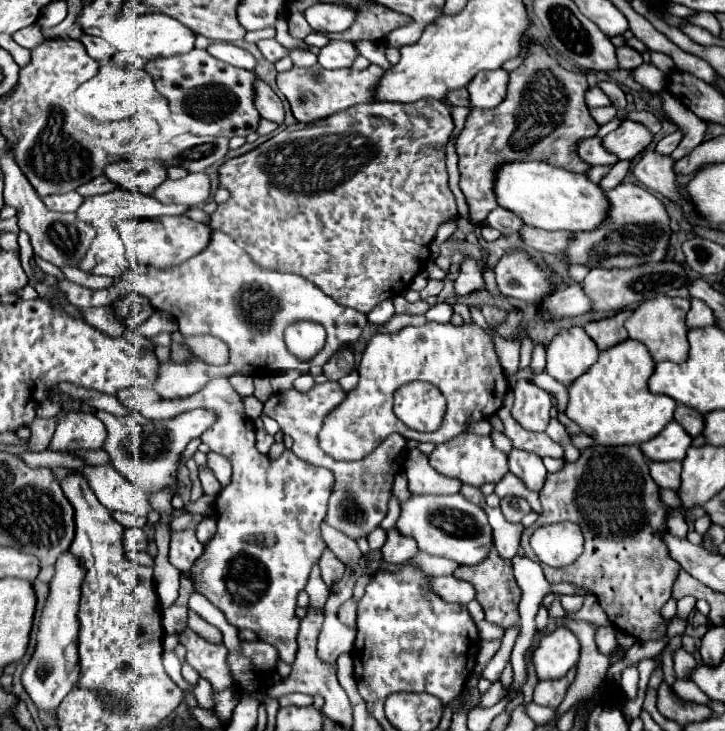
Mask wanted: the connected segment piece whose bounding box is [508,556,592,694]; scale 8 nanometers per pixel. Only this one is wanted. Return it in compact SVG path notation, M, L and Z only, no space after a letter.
M514 556L514 558L512 558L512 564L514 564L514 578L516 578L516 582L518 582L520 590L522 590L522 600L520 600L520 634L518 634L518 638L516 638L516 644L514 644L514 650L512 650L512 656L510 656L510 662L512 662L513 672L512 684L510 684L508 688L508 693L510 694L512 694L512 692L514 692L516 689L520 689L526 682L526 667L524 658L526 656L526 652L528 652L528 648L532 646L532 640L534 640L536 632L538 632L534 618L536 618L536 614L538 614L538 608L542 606L542 598L544 598L546 594L550 593L559 593L566 595L579 594L581 596L592 593L586 588L577 587L568 582L548 584L548 582L544 580L544 574L542 574L542 566L540 566L538 562L534 562L534 560L528 560L528 558L520 558L520 556Z

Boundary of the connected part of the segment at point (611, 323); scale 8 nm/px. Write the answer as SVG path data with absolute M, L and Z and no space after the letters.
M622 310L610 318L602 318L598 322L590 322L584 326L586 334L598 344L600 350L606 350L614 344L620 344L628 338L626 328L624 328L624 320L630 316L630 310Z

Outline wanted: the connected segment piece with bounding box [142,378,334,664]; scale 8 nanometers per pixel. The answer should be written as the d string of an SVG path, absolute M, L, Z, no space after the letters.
M228 378L210 380L186 400L152 402L142 414L152 420L164 420L176 416L176 410L192 408L216 412L216 422L202 434L202 442L232 462L232 480L214 502L218 532L210 544L204 544L202 556L190 570L194 590L220 608L230 624L254 630L260 640L278 650L282 662L292 664L300 626L294 614L296 596L304 590L312 566L326 548L320 536L320 522L326 516L334 476L326 468L298 460L292 450L284 450L276 462L262 456L256 450L256 428L244 414L242 396L234 392Z

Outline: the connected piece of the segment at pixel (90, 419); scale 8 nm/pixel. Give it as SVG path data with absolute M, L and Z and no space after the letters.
M70 408L60 416L50 448L68 452L102 448L104 440L106 440L106 428L92 412Z

